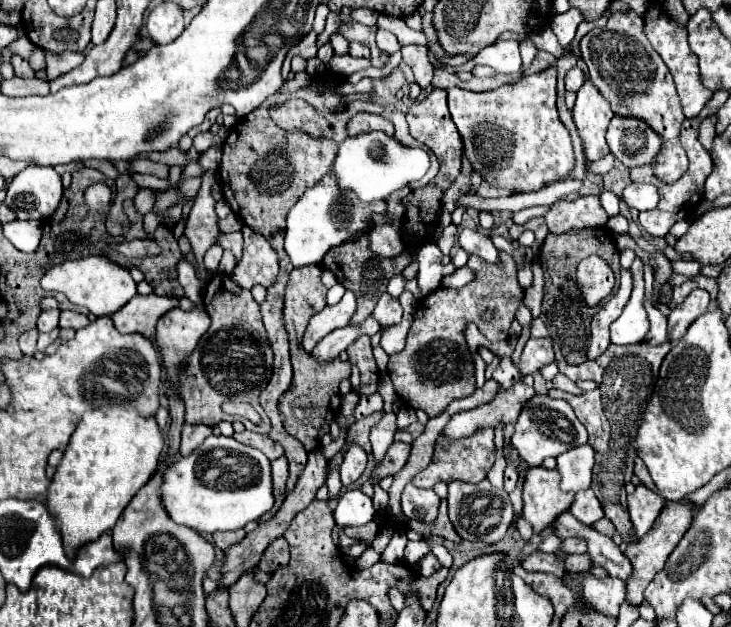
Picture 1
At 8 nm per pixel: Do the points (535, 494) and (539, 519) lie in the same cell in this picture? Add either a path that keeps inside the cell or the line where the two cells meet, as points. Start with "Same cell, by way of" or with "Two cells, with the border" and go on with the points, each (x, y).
Same cell, by way of (540, 507)

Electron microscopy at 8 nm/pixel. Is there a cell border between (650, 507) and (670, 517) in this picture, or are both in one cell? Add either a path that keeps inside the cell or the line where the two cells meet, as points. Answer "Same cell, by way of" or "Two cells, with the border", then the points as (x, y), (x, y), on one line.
Two cells, with the border (638, 540), (642, 539), (642, 537), (645, 537), (646, 533), (650, 531), (652, 525), (654, 524), (654, 521), (662, 512), (665, 502)

